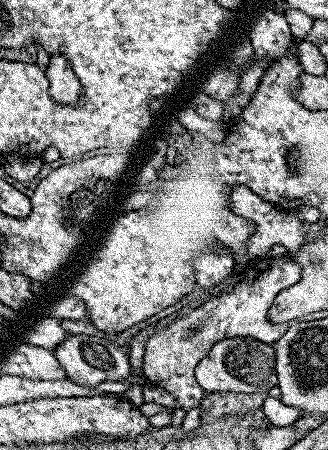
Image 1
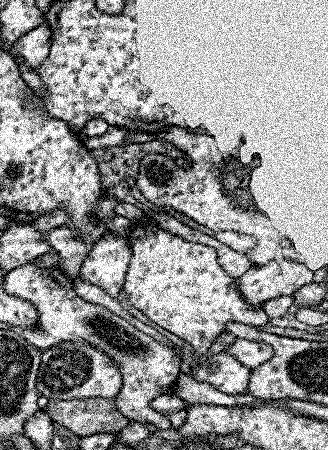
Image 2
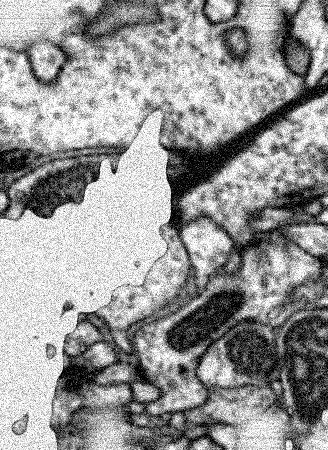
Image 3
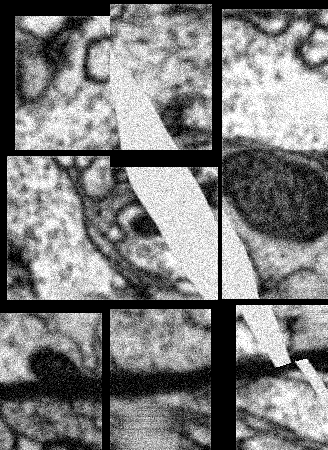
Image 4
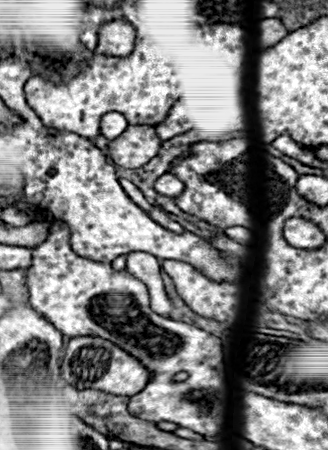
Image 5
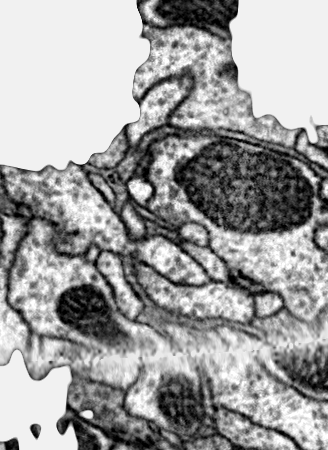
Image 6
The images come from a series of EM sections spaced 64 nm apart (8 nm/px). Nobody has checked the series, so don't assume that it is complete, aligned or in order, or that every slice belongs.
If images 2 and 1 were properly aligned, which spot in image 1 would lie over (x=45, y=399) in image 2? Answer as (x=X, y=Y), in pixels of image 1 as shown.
(x=269, y=390)

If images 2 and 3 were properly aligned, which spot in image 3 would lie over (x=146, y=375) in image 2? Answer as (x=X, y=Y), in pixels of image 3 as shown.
(x=174, y=363)

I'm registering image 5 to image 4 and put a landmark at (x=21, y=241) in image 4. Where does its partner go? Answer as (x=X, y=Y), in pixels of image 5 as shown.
(x=55, y=209)

